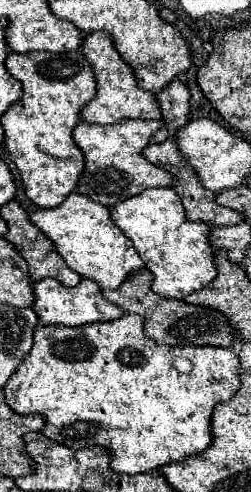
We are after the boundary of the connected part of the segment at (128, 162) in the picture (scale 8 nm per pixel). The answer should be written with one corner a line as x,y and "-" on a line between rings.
124,119
114,125
96,125
78,121
72,129
72,139
84,153
84,171
78,179
78,193
90,197
92,201
112,207
118,201
142,193
146,187
172,187
172,173
158,169
142,157
142,149
154,131
160,129
162,121
142,121

